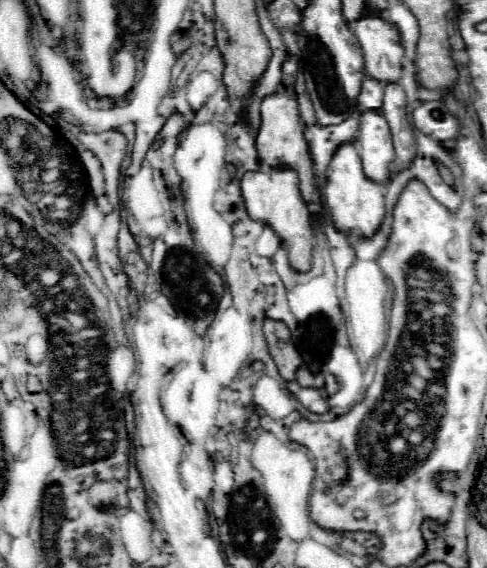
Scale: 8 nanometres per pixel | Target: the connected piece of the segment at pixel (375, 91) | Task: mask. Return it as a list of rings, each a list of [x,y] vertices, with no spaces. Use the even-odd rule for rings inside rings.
[[[365,75],[361,83],[361,93],[359,93],[359,109],[361,111],[379,109],[381,99],[383,99],[383,85],[377,79]]]

